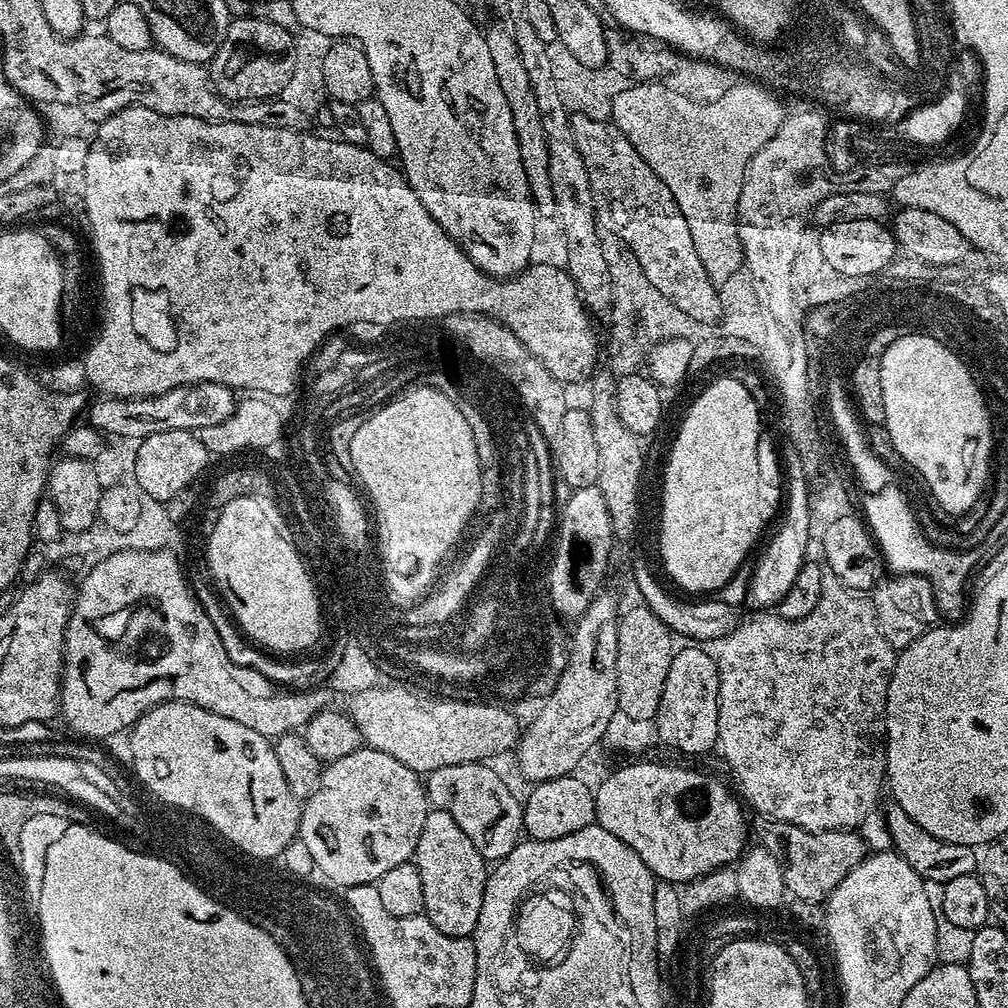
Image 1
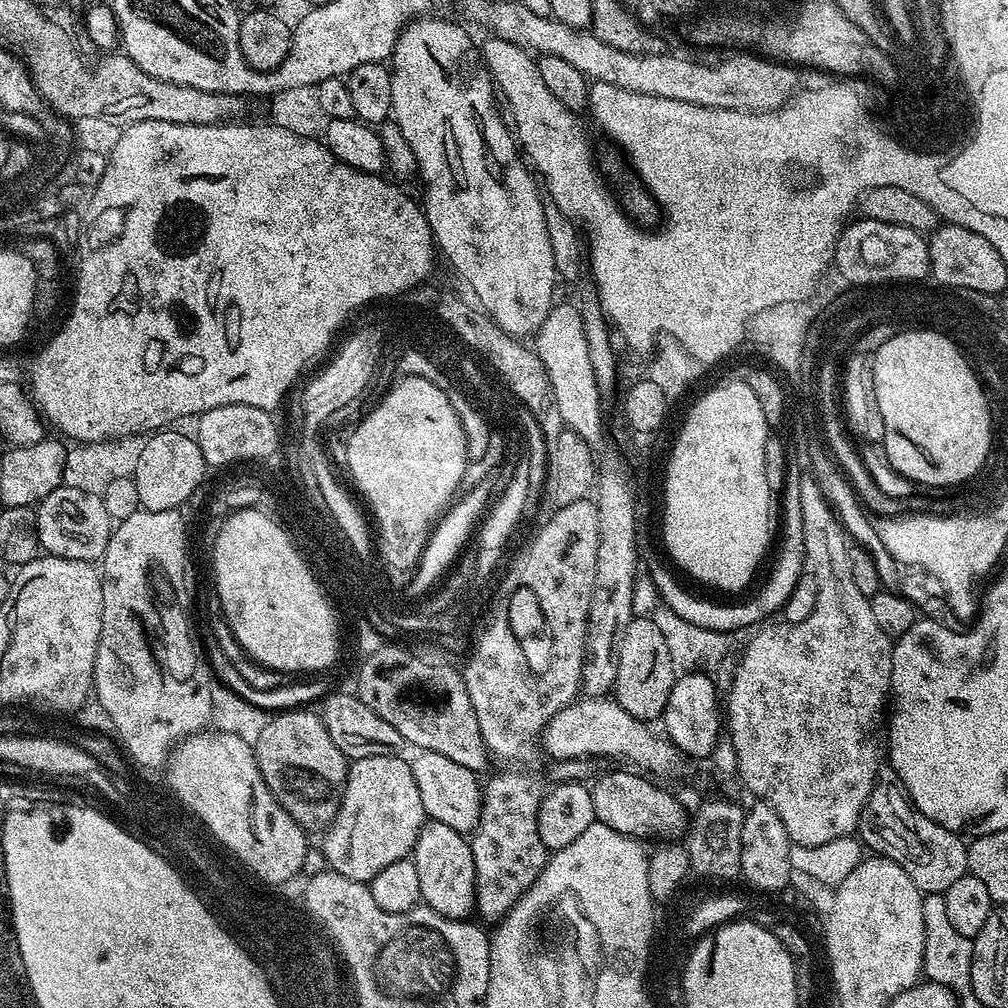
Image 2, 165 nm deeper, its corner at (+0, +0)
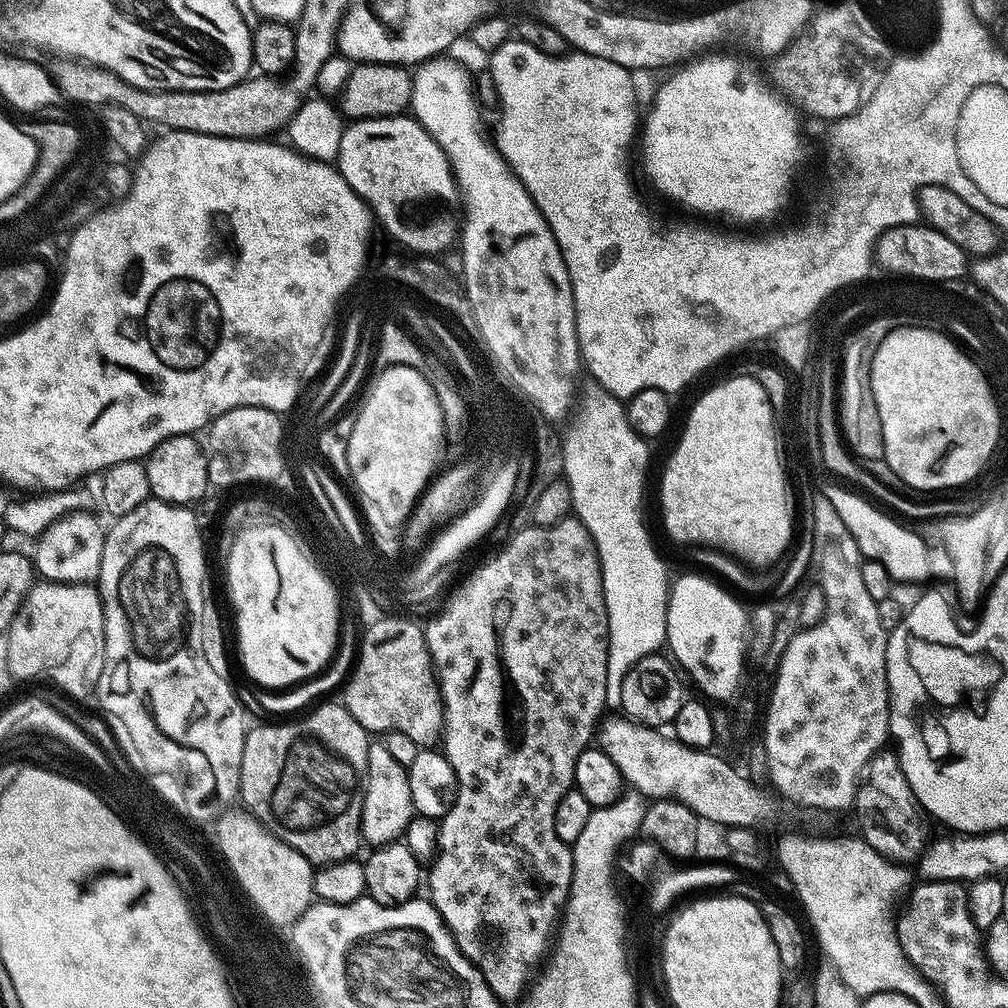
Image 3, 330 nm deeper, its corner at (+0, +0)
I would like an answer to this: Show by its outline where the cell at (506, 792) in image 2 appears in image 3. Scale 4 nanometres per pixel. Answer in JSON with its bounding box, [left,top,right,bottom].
[424,518,609,1002]

